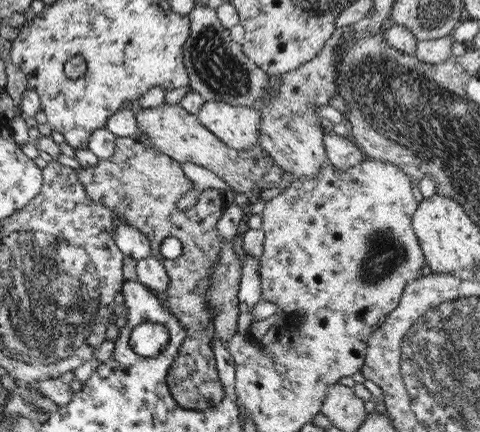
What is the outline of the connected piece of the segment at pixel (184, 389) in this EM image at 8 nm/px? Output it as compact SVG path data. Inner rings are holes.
M135 136L117 137L114 152L107 159L98 158L95 166L75 171L75 177L89 199L111 210L112 214L125 220L147 239L151 256L165 268L168 286L160 298L165 309L186 331L177 357L167 370L166 386L179 407L199 411L210 408L224 398L224 393L210 348L210 339L215 336L215 312L206 305L203 294L210 282L210 271L218 262L222 243L215 230L215 222L226 207L223 196L215 189L205 189L199 192L191 209L177 211L175 204L185 193L193 190L194 185L185 177L174 159L155 148L149 148ZM167 237L177 238L181 242L179 257L166 259L159 253L159 245Z

